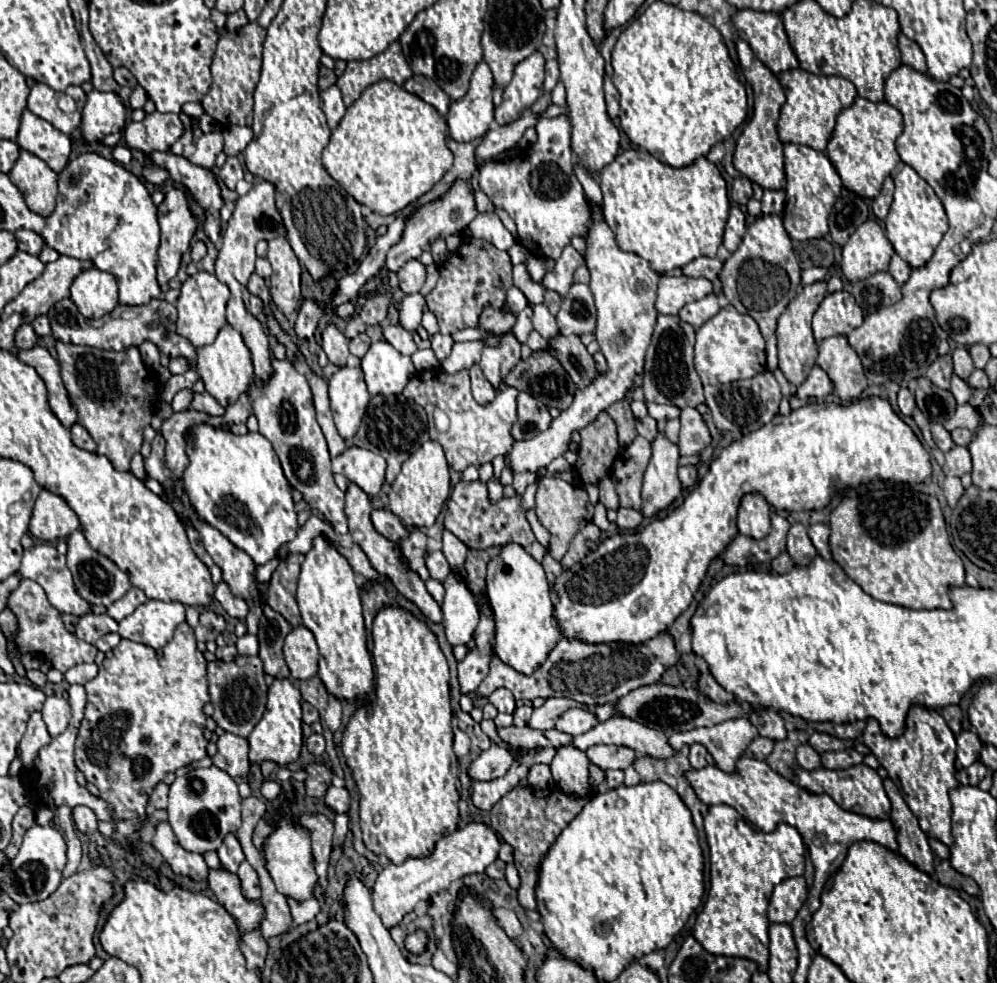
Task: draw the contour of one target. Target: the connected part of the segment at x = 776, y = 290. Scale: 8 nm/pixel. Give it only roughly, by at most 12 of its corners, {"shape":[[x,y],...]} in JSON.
{"shape":[[761,215],[719,273],[777,369],[775,329],[801,267],[779,215]]}

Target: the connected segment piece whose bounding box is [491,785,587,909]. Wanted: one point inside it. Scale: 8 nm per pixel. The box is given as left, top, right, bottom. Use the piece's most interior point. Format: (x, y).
(529, 819)

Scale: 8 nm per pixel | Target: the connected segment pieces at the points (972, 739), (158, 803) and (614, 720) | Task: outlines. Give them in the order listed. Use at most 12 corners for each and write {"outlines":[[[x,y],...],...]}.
{"outlines":[[[973,731],[957,737],[955,767],[977,761],[981,741]],[[157,783],[151,805],[155,809],[167,807],[169,787],[165,783]],[[611,717],[573,739],[573,747],[625,745],[669,759],[677,751],[663,731]]]}

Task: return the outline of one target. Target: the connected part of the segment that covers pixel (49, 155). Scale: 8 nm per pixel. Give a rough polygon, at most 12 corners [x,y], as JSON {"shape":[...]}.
{"shape":[[21,115],[17,145],[55,173],[71,155],[71,139],[51,123]]}

